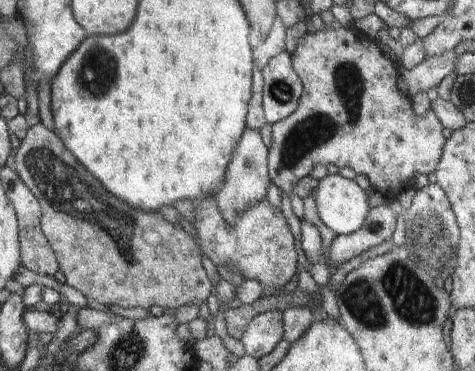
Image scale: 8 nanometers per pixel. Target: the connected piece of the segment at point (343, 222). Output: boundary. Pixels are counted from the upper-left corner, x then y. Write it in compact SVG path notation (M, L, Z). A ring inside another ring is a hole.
M340 174L320 179L314 195L321 221L337 235L356 232L371 209L366 191Z

